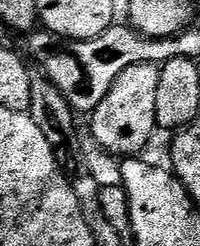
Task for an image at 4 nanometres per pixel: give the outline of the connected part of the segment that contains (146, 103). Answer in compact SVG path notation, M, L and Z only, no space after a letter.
M134 64L134 68L126 68L126 72L122 72L122 76L118 76L118 80L114 80L114 84L110 88L110 92L106 92L106 96L102 100L102 104L98 104L98 108L92 111L90 115L90 129L94 140L107 154L114 154L121 159L133 156L143 155L144 149L148 146L148 141L152 138L152 133L157 133L156 124L156 103L158 101L158 80L160 79L160 66L154 64Z

